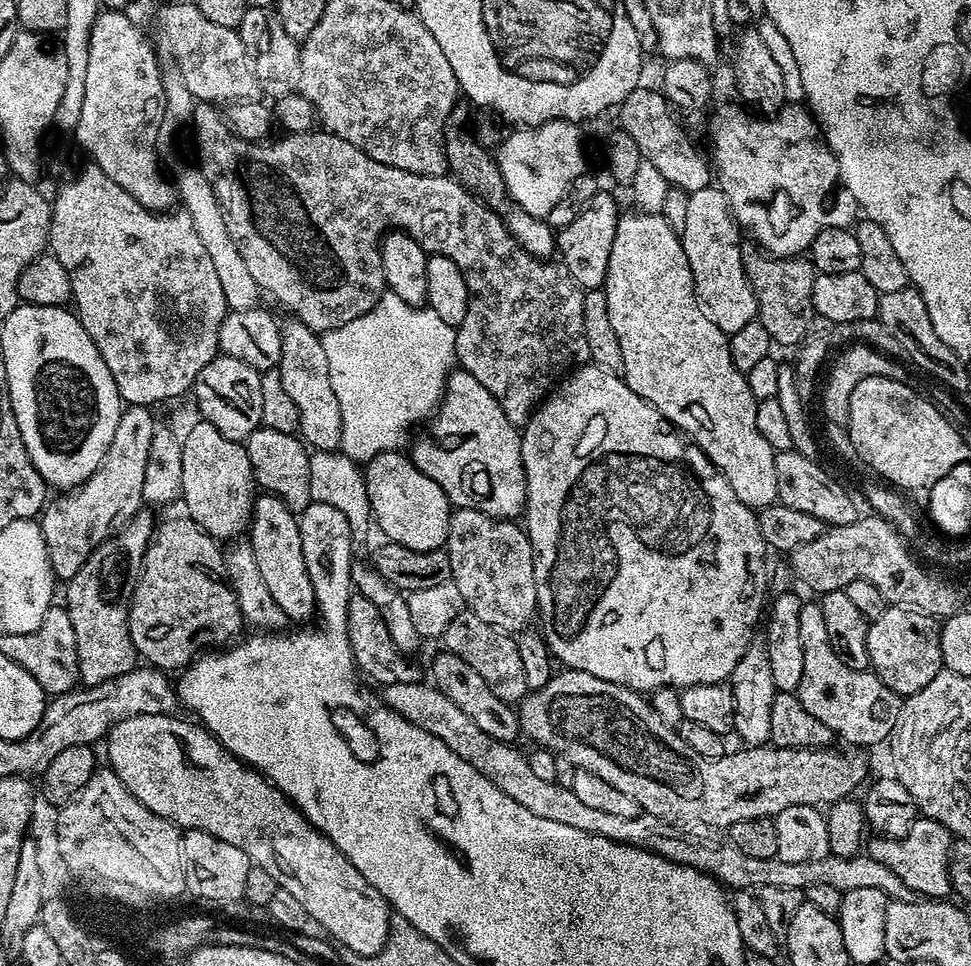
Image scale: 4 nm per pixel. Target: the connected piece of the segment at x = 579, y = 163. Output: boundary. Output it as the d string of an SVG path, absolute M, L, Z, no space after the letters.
M548 120L544 124L520 126L504 140L498 155L500 174L504 180L504 189L513 204L531 216L546 218L558 202L569 195L570 189L584 172L584 148L580 145L580 132L571 120Z

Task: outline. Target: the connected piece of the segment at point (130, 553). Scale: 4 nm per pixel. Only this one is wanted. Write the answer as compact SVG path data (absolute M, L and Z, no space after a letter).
M147 511L137 512L127 526L115 532L105 544L99 544L90 558L86 558L82 570L66 582L68 589L64 596L68 599L70 626L74 626L81 685L101 684L137 667L136 648L128 636L128 607L132 605L132 595L140 581L142 562L154 531L152 516Z

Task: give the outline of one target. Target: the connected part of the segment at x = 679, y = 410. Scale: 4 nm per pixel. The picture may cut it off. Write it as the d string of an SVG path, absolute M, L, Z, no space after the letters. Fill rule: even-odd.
M635 210L621 215L614 234L614 246L610 246L610 262L606 266L602 290L606 294L610 326L614 326L618 346L622 346L624 383L638 394L638 398L653 404L673 429L683 433L704 453L747 508L759 510L777 503L778 477L774 474L777 452L766 438L762 438L754 423L756 400L750 394L747 375L737 370L730 358L728 336L702 314L681 237L663 216L648 216Z

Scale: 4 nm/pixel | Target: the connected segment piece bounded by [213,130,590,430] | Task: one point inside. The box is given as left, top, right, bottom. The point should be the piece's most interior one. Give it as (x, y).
(310, 235)

